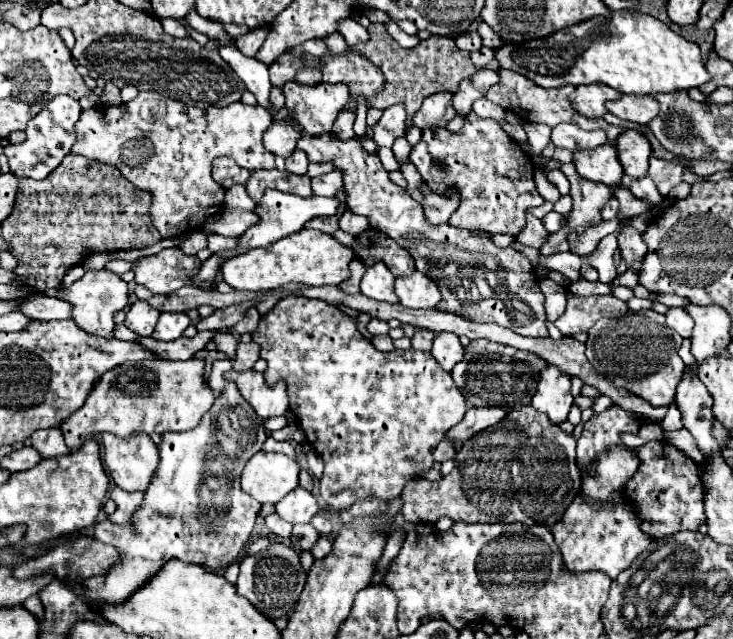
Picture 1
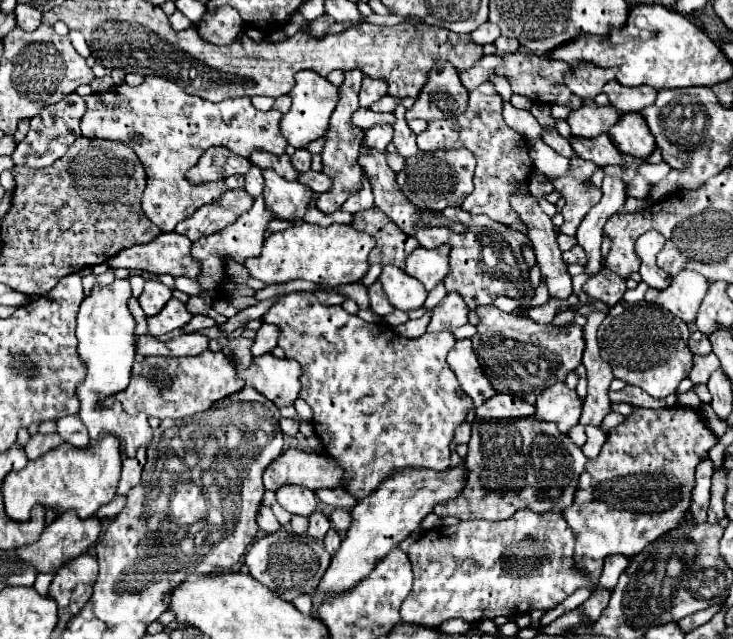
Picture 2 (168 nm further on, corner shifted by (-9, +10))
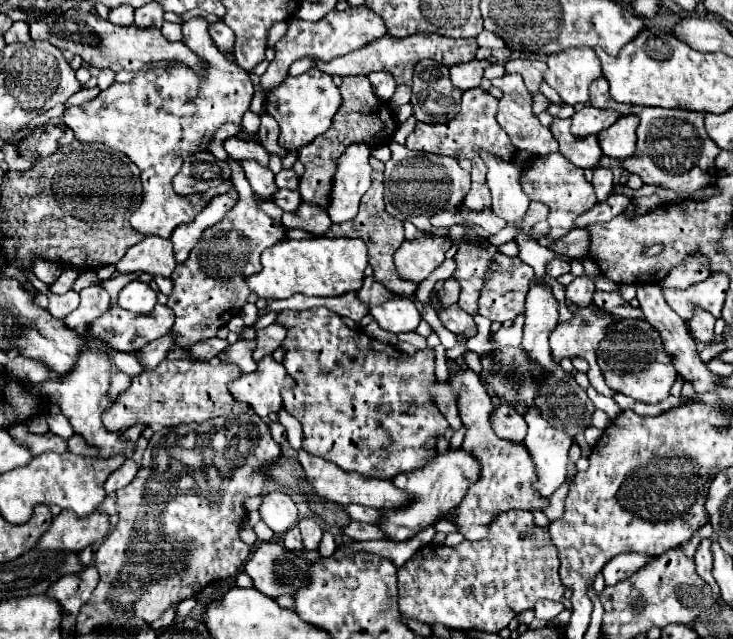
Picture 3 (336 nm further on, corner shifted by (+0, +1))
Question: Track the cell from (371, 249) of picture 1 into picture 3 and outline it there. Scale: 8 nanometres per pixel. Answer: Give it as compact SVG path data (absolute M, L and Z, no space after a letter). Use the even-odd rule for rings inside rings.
M373 170L371 174L371 188L365 192L363 200L361 200L361 210L357 214L357 218L343 222L343 224L331 224L329 232L325 232L325 236L329 238L365 238L365 244L369 248L369 264L375 270L375 280L383 282L389 290L393 292L401 292L401 294L415 294L417 286L413 286L411 282L405 282L399 274L397 268L393 266L393 254L395 250L403 244L405 236L403 236L403 224L397 218L391 218L389 214L385 214L385 204L383 204L383 172L381 170Z

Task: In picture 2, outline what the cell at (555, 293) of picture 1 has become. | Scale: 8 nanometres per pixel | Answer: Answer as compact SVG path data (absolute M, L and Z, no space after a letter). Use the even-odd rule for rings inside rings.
M512 195L510 203L512 203L512 209L520 215L522 223L528 227L528 237L534 245L536 261L540 263L540 271L542 271L542 277L546 279L550 297L566 299L572 293L572 281L570 281L570 275L566 271L566 263L562 261L562 251L558 249L558 243L556 243L556 231L554 231L552 219L542 211L542 207L538 205L538 201L532 195Z

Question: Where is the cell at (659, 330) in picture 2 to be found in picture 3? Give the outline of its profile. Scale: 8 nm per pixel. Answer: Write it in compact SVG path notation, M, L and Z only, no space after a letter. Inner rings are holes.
M619 320L613 324L599 344L597 364L605 376L605 382L615 392L655 404L669 396L669 390L677 378L677 372L663 350L661 336L645 320Z

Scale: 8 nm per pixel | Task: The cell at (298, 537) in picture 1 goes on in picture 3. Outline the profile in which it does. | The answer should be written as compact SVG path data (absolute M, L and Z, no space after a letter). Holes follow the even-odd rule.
M301 518L299 520L299 528L301 528L301 534L303 534L305 550L309 550L309 552L317 550L319 542L321 542L321 536L323 536L321 526L313 518Z

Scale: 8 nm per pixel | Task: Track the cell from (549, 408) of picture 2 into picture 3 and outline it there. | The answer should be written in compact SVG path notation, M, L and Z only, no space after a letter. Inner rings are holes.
M535 408L525 420L529 424L525 448L537 470L537 482L533 486L537 494L549 498L567 478L567 452L571 448L571 438L565 430L551 428Z

